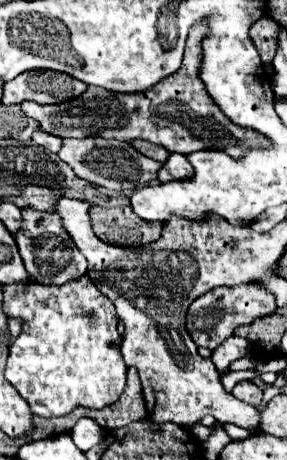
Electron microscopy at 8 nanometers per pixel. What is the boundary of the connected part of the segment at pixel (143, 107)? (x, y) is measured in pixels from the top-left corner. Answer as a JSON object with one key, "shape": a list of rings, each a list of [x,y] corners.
{"shape":[[[205,22],[195,24],[195,28],[189,34],[185,58],[179,72],[175,72],[175,76],[169,76],[167,80],[161,80],[159,84],[155,84],[145,92],[117,94],[99,86],[89,86],[79,98],[69,102],[51,104],[51,106],[37,104],[37,102],[23,102],[21,108],[25,116],[37,120],[43,132],[59,138],[101,136],[101,138],[117,138],[125,142],[141,138],[177,154],[215,148],[227,152],[229,156],[239,158],[247,152],[247,148],[267,144],[267,140],[263,140],[263,136],[259,136],[257,132],[247,132],[247,128],[239,128],[227,122],[225,116],[219,112],[219,108],[215,108],[213,100],[207,98],[203,82],[197,76],[199,60],[201,60],[201,40],[205,32],[207,32]]]}

